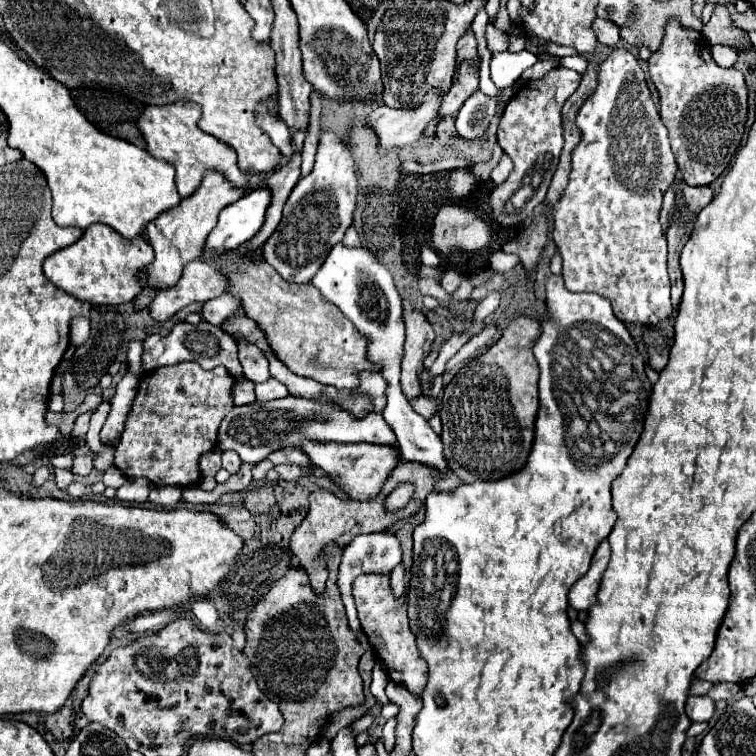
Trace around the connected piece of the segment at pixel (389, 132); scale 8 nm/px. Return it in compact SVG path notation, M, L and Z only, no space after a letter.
M431 89L423 103L415 109L395 109L395 107L377 107L367 121L375 129L379 143L383 149L399 149L403 145L415 143L429 121L435 117L435 113L441 107L439 89Z

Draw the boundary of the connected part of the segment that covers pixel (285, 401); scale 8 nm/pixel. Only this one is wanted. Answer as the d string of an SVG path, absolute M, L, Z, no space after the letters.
M283 397L271 401L271 411L265 411L257 403L233 407L231 413L223 419L223 427L219 427L217 445L219 449L235 451L241 461L247 463L259 463L275 449L293 445L301 447L305 439L311 441L337 441L337 443L379 443L379 445L391 445L397 449L395 433L389 429L387 421L383 421L381 413L369 413L363 419L351 417L347 411L343 411L337 405L319 403L315 399L303 399L303 397Z

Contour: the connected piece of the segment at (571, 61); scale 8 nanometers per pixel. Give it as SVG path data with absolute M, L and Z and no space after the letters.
M571 55L571 57L563 57L561 65L571 67L571 69L575 69L575 71L579 71L583 75L585 69L587 69L587 59L583 55Z

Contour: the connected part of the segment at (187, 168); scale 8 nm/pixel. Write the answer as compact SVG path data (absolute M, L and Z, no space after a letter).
M175 101L169 105L147 105L137 119L137 127L139 127L141 135L145 137L147 151L153 157L163 159L175 167L175 171L177 171L175 185L177 185L179 195L189 197L199 187L203 173L209 169L221 171L237 187L243 187L245 183L253 185L251 189L259 187L259 177L245 175L237 167L235 151L231 147L227 147L225 143L217 141L215 137L211 137L199 129L199 125L197 125L199 117L201 117L201 109L193 101Z

